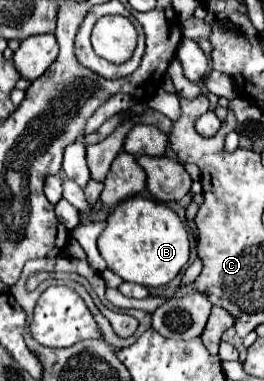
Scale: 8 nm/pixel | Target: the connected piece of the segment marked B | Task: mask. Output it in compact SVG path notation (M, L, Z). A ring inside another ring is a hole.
M136 195L116 205L106 221L108 225L98 239L98 247L108 263L108 269L124 281L144 287L160 287L170 283L188 263L190 241L186 227L180 217L166 207L166 203Z

